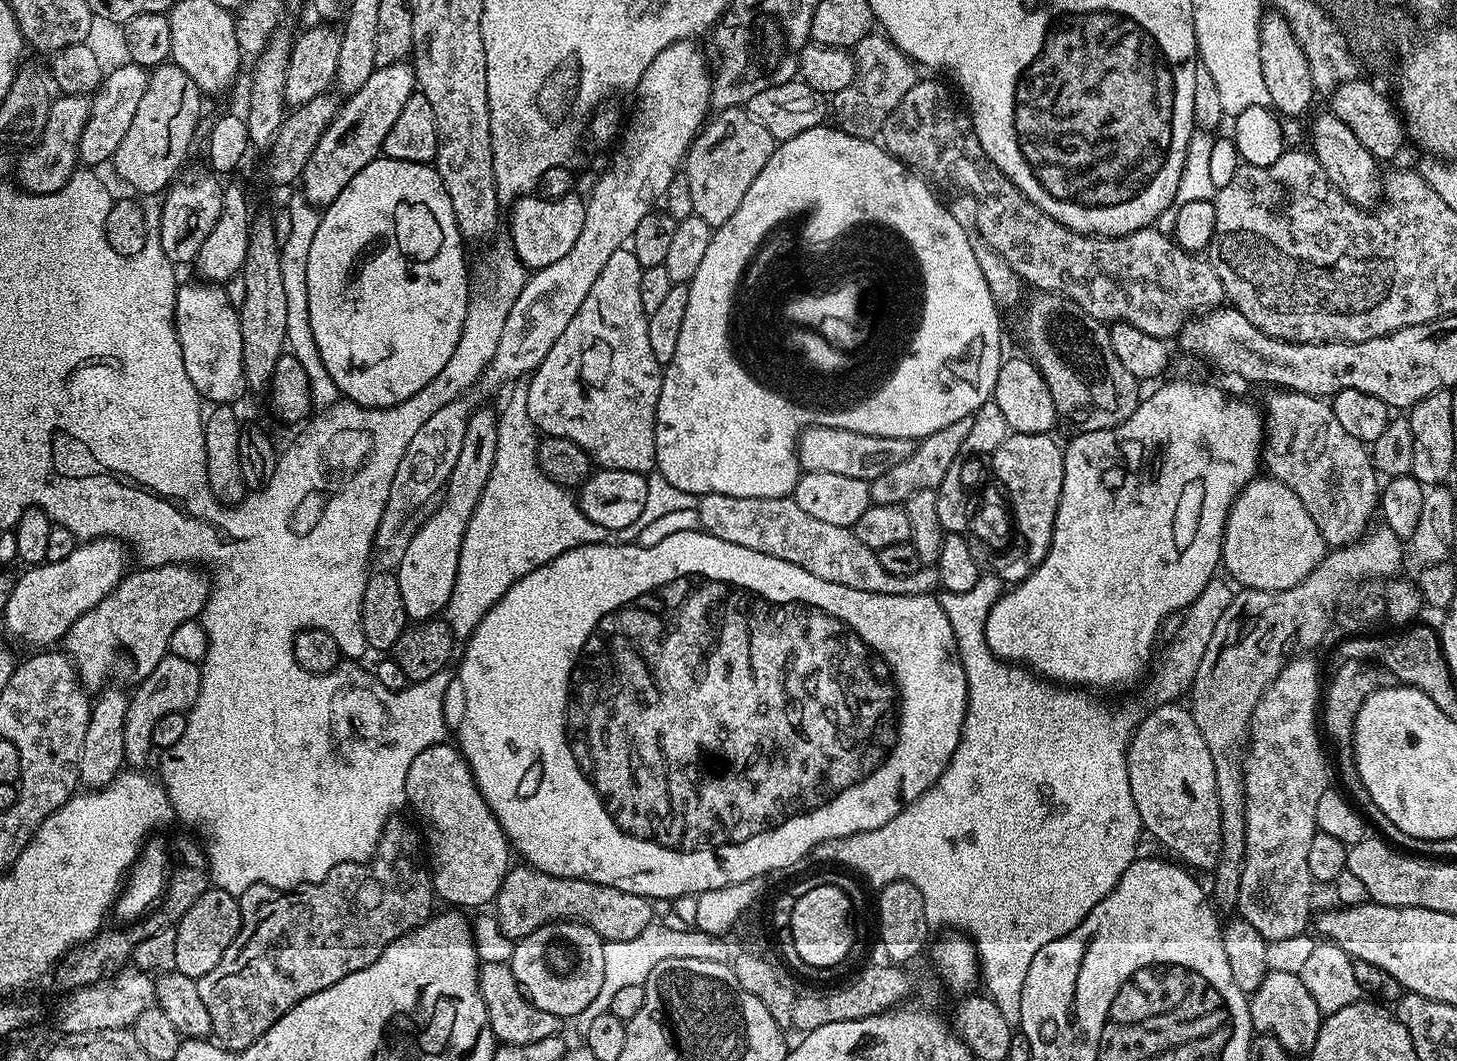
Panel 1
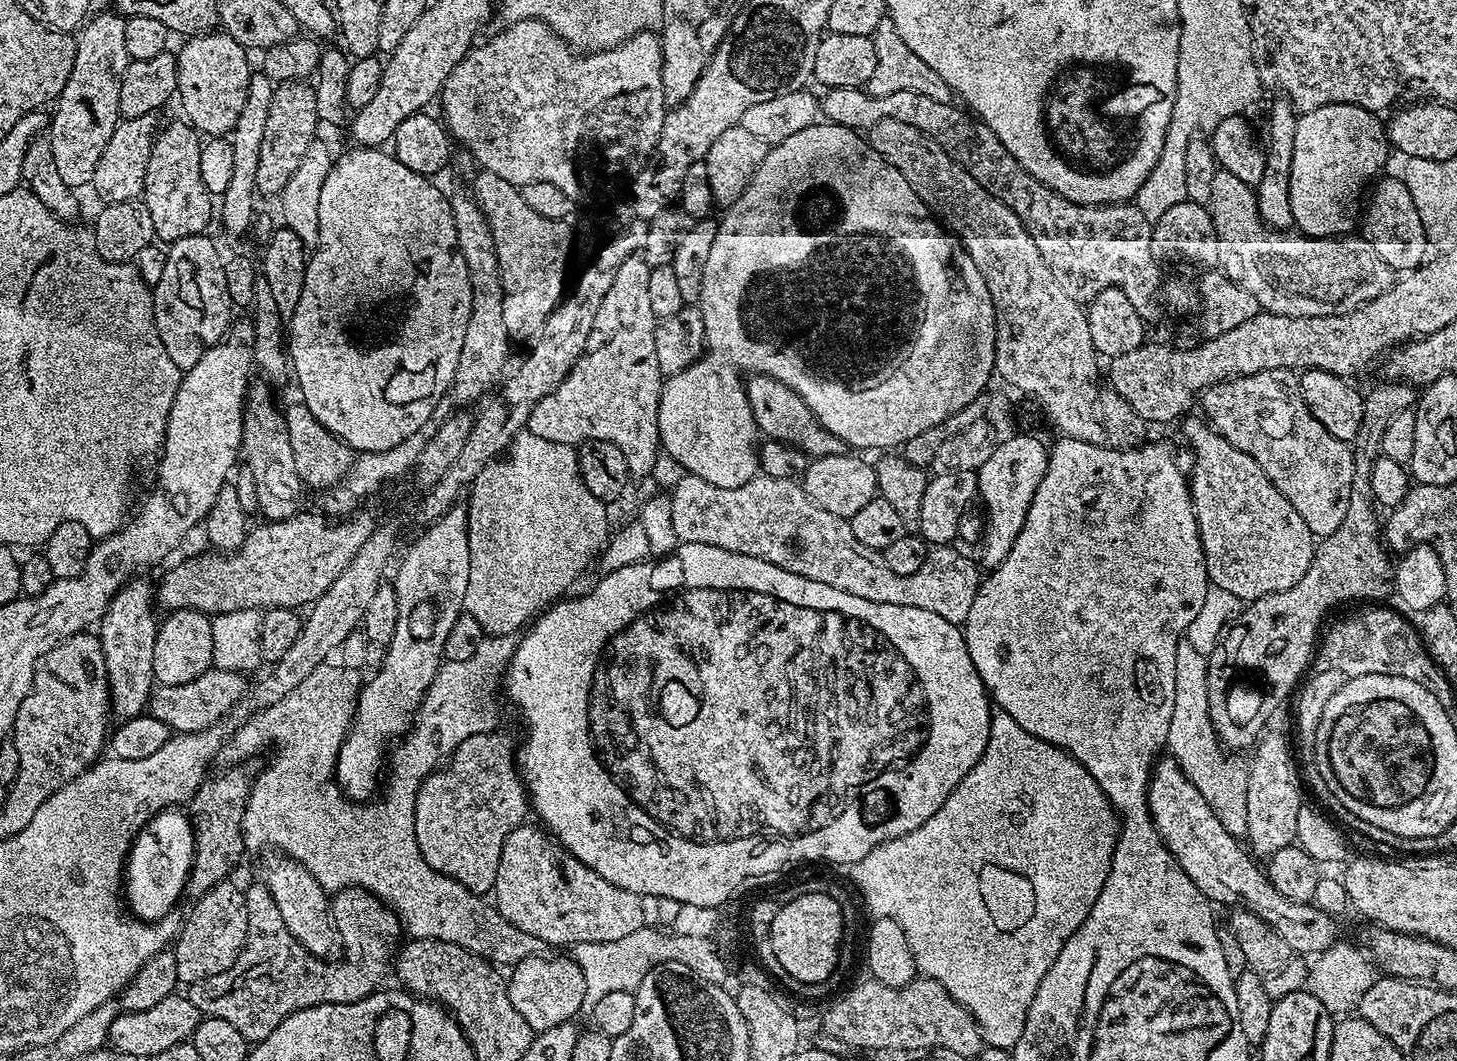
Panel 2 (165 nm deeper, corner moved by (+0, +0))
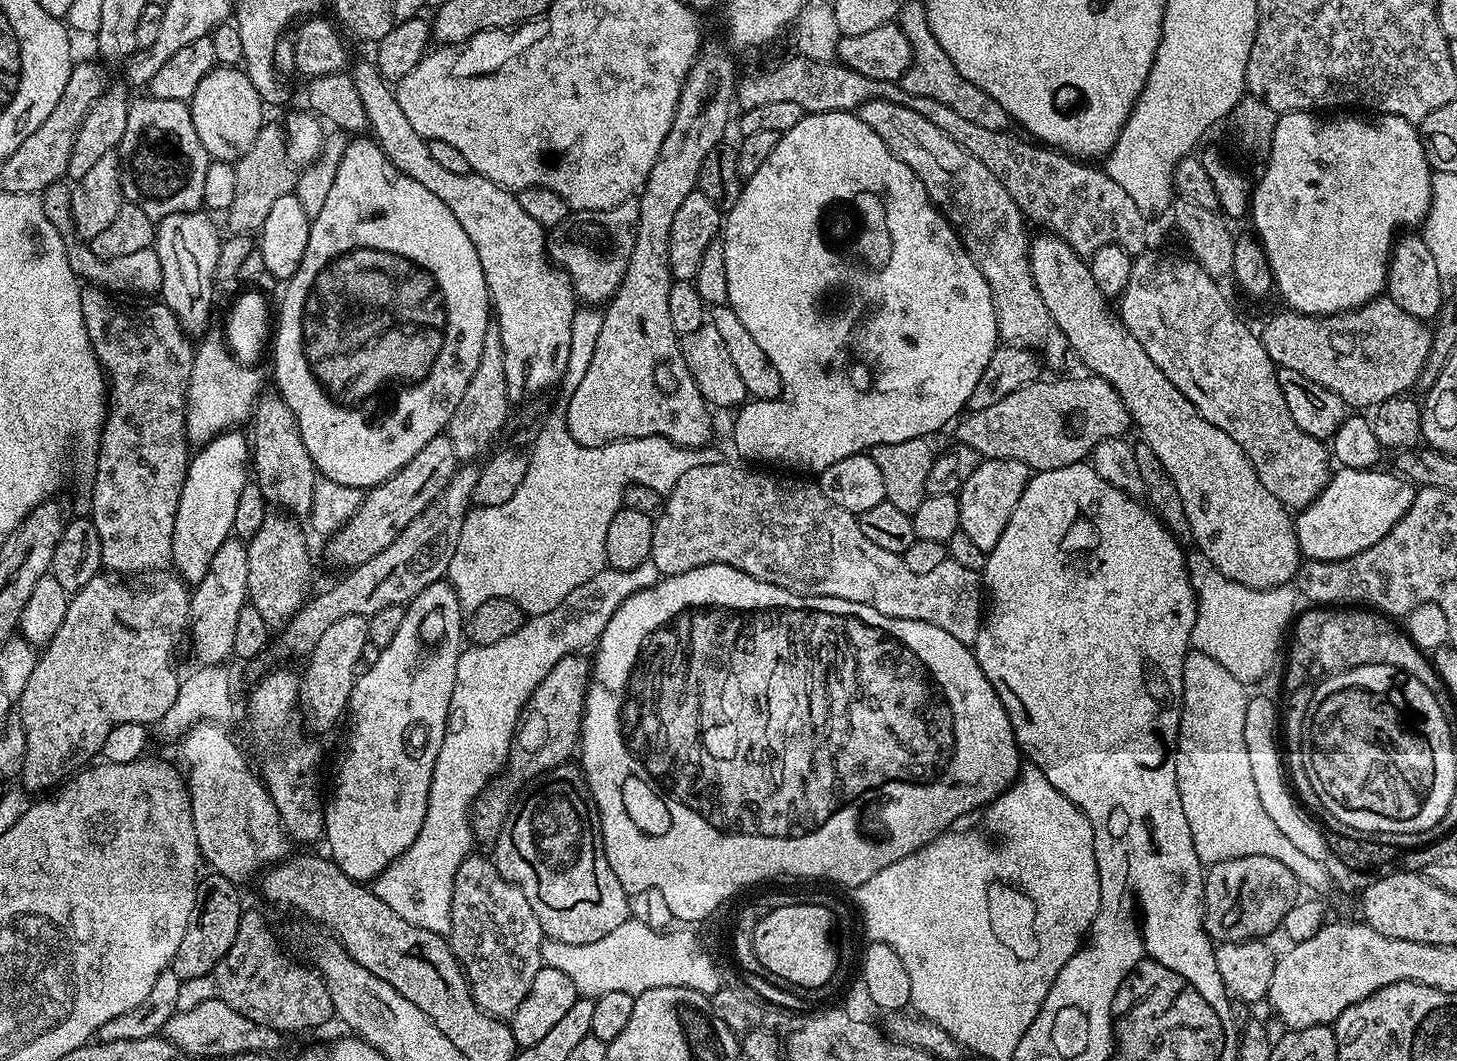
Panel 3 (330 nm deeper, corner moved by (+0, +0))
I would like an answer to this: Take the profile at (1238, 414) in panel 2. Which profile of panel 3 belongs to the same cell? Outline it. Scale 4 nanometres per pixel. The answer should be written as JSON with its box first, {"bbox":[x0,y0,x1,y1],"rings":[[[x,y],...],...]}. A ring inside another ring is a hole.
{"bbox":[1118,250,1329,508],"rings":[[[1145,250],[1133,259],[1130,282],[1126,282],[1126,290],[1118,297],[1120,321],[1134,338],[1138,338],[1138,342],[1142,342],[1142,350],[1154,358],[1162,374],[1174,382],[1176,389],[1199,410],[1200,416],[1218,426],[1218,430],[1226,430],[1226,434],[1242,446],[1262,486],[1266,486],[1266,490],[1270,490],[1270,494],[1274,494],[1285,508],[1305,508],[1328,484],[1329,449],[1325,441],[1298,430],[1294,418],[1290,418],[1290,410],[1286,410],[1286,398],[1282,398],[1278,386],[1277,365],[1273,364],[1270,354],[1266,354],[1259,335],[1240,321],[1239,314],[1232,309],[1231,302],[1217,284],[1217,279],[1206,274],[1191,257],[1163,256],[1160,252]]]}

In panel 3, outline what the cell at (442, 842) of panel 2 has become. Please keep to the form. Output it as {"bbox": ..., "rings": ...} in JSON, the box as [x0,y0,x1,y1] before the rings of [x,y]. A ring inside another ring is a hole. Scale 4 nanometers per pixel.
{"bbox":[470,654,590,841],"rings":[[[573,654],[562,658],[558,666],[554,666],[554,670],[550,670],[550,674],[538,682],[534,694],[528,700],[526,711],[520,715],[506,767],[472,803],[470,823],[477,841],[495,841],[516,793],[525,784],[559,764],[569,763],[577,755],[584,703],[590,683],[590,660],[584,656],[587,655]]]}

